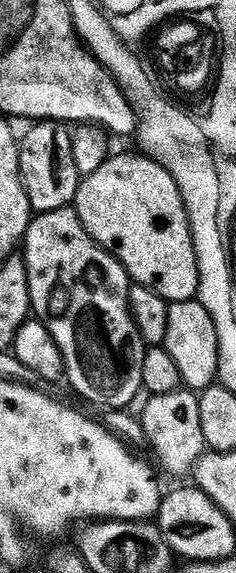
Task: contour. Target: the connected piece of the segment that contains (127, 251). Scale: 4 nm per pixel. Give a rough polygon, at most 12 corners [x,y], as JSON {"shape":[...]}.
{"shape":[[111,154],[79,182],[86,232],[169,304],[200,274],[179,180]]}

